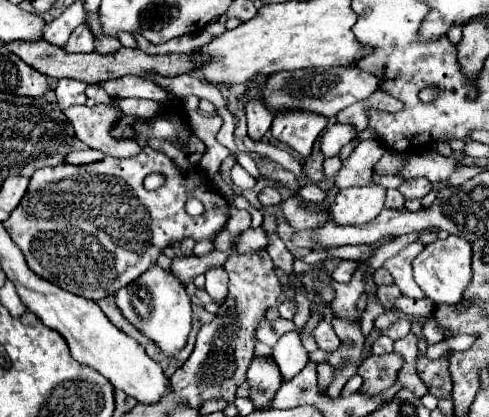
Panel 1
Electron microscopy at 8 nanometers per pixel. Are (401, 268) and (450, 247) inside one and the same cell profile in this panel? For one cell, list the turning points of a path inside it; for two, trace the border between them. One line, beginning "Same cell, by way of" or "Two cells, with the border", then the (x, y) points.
Two cells, with the border (426, 245), (425, 249), (415, 258), (415, 260), (413, 260), (412, 263), (415, 282), (419, 285), (419, 288), (423, 290), (426, 297)

